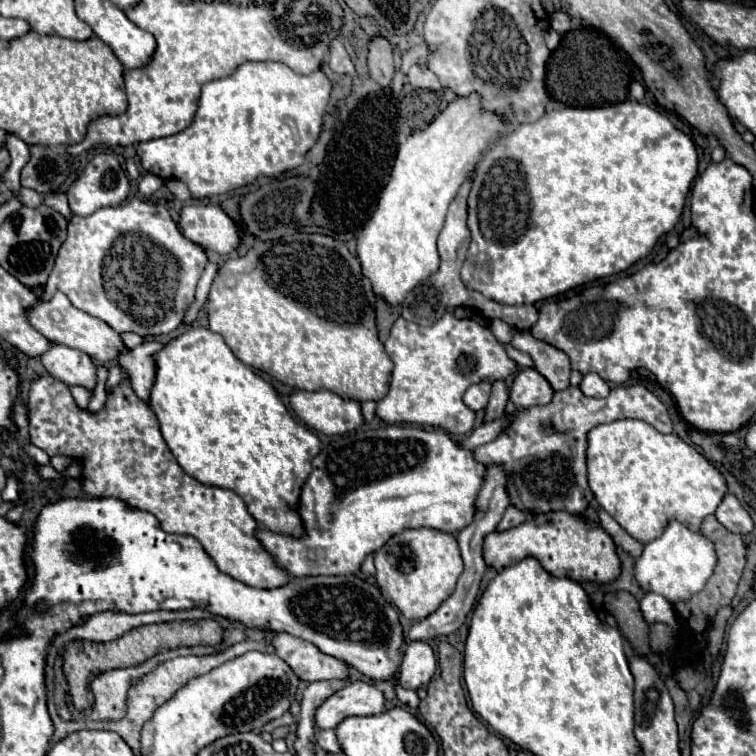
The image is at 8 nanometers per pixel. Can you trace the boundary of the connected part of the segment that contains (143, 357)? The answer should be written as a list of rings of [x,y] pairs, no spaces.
[[[144,342],[138,348],[130,350],[130,352],[120,352],[118,356],[118,364],[126,370],[126,374],[132,380],[132,388],[134,392],[144,398],[148,402],[148,394],[150,394],[150,386],[154,382],[154,352],[158,352],[162,348],[160,342]]]

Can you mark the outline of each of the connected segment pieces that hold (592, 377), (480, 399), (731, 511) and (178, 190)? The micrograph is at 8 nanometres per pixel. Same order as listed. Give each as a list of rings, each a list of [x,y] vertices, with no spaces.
[[[586,374],[578,388],[584,392],[584,396],[590,396],[590,398],[606,398],[608,392],[610,392],[608,382],[604,382],[596,374]]]
[[[480,382],[480,384],[474,384],[466,390],[464,404],[468,408],[472,408],[474,412],[478,412],[478,410],[486,408],[488,398],[490,398],[490,382]]]
[[[732,494],[724,496],[724,500],[716,508],[716,518],[722,526],[726,526],[730,532],[736,532],[736,534],[748,534],[754,528],[752,518]]]
[[[166,180],[166,184],[168,184],[168,188],[170,188],[170,192],[176,196],[176,198],[180,198],[180,200],[192,200],[192,194],[190,194],[190,190],[188,190],[188,186],[184,184],[184,182],[180,182],[180,180]]]

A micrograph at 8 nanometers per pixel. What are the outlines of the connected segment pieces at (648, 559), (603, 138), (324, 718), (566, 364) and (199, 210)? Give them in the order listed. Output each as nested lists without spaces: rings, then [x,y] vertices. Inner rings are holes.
[[[672,520],[662,536],[658,536],[656,540],[644,544],[644,550],[642,550],[640,558],[636,560],[636,580],[638,580],[638,584],[644,592],[662,594],[668,602],[674,604],[674,602],[686,600],[692,594],[700,592],[704,588],[704,584],[708,582],[708,578],[712,576],[714,566],[716,566],[716,550],[712,548],[712,540],[708,540],[702,532],[692,532],[688,526]]]
[[[626,100],[620,104],[600,108],[566,106],[562,110],[546,112],[540,120],[532,124],[520,124],[510,134],[500,138],[488,152],[484,152],[482,160],[476,166],[476,174],[468,196],[468,228],[472,232],[472,242],[466,262],[462,266],[462,282],[472,290],[482,292],[486,298],[502,304],[536,304],[540,300],[558,296],[586,282],[622,272],[630,268],[636,260],[644,258],[652,250],[656,240],[676,226],[682,208],[686,204],[690,186],[696,178],[696,172],[698,172],[698,154],[690,136],[676,130],[674,124],[662,112],[640,102]]]
[[[350,682],[316,710],[316,728],[336,728],[348,716],[370,716],[386,710],[384,692],[370,682]]]
[[[516,332],[510,342],[534,360],[534,368],[550,382],[552,390],[564,390],[570,384],[570,360],[556,346],[534,338],[530,332]]]
[[[192,202],[180,210],[180,232],[196,244],[218,254],[228,254],[238,248],[240,236],[236,224],[220,206]]]

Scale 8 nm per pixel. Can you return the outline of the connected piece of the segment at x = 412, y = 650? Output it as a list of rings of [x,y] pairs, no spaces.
[[[412,640],[412,644],[406,644],[404,660],[400,666],[400,686],[418,690],[420,686],[426,686],[434,672],[436,672],[436,654],[428,642]]]

